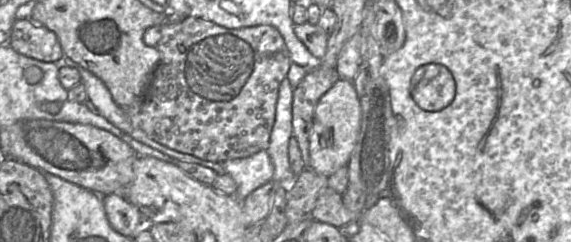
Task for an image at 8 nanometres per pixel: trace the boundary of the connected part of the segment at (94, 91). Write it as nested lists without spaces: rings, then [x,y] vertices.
[[[63,55],[62,59],[64,60],[64,66],[75,68],[80,73],[81,82],[86,90],[86,99],[94,104],[98,114],[122,130],[122,132],[131,136],[136,141],[154,148],[163,154],[167,154],[168,156],[183,162],[195,163],[210,168],[216,171],[218,175],[224,174],[224,169],[221,163],[203,160],[193,155],[176,151],[149,138],[143,131],[133,126],[124,109],[115,103],[110,91],[98,77],[65,55]]]

